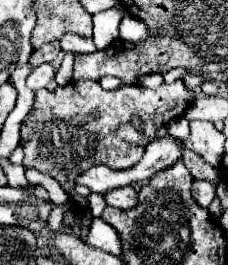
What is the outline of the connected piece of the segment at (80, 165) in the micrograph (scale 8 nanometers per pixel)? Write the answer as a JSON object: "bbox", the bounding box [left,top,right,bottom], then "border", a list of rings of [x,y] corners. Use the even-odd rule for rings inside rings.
{"bbox":[20,79,196,193],"border":[[[80,79],[78,83],[76,83],[76,81],[70,81],[66,87],[56,87],[56,91],[40,89],[40,91],[36,93],[34,109],[32,109],[32,111],[30,111],[30,115],[22,121],[22,133],[20,133],[20,141],[24,143],[24,163],[22,163],[22,165],[24,165],[24,167],[34,167],[34,169],[38,169],[38,171],[42,171],[42,173],[46,173],[46,175],[50,175],[50,177],[58,179],[58,181],[62,183],[64,191],[66,191],[66,193],[70,193],[70,189],[74,187],[74,181],[70,181],[70,177],[74,177],[74,173],[84,173],[84,171],[86,171],[86,169],[90,169],[92,165],[106,165],[106,167],[110,167],[110,169],[130,169],[130,167],[134,167],[134,165],[142,159],[144,145],[134,145],[134,147],[130,147],[128,143],[118,141],[118,139],[114,137],[114,129],[116,129],[120,123],[130,123],[132,115],[138,115],[138,117],[144,121],[144,133],[146,133],[146,137],[154,139],[156,129],[158,129],[158,127],[162,127],[162,125],[168,125],[168,123],[170,123],[170,119],[178,119],[178,117],[182,117],[182,115],[184,115],[184,111],[194,103],[194,99],[196,99],[194,89],[190,89],[182,79],[178,79],[178,81],[170,83],[170,85],[168,85],[168,83],[162,83],[162,85],[160,85],[160,87],[156,87],[156,89],[148,89],[148,87],[144,87],[144,85],[140,85],[140,83],[134,83],[134,85],[124,85],[124,87],[116,89],[116,91],[104,91],[104,89],[98,85],[98,81],[88,81],[88,79]],[[94,109],[96,109],[98,113],[96,113],[96,117],[90,117],[90,113],[92,113]]]}

